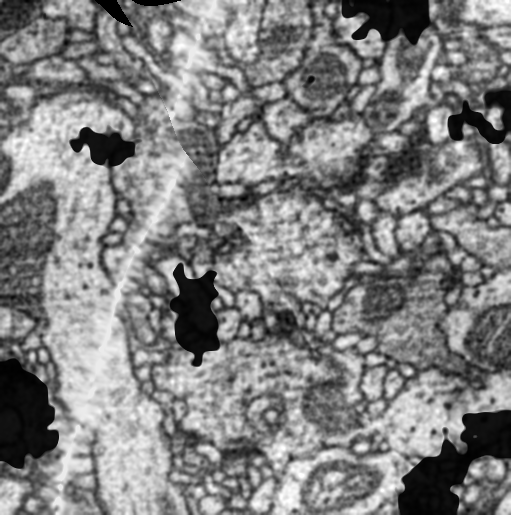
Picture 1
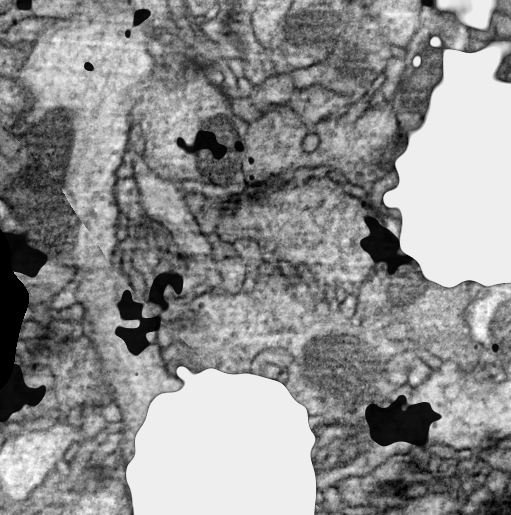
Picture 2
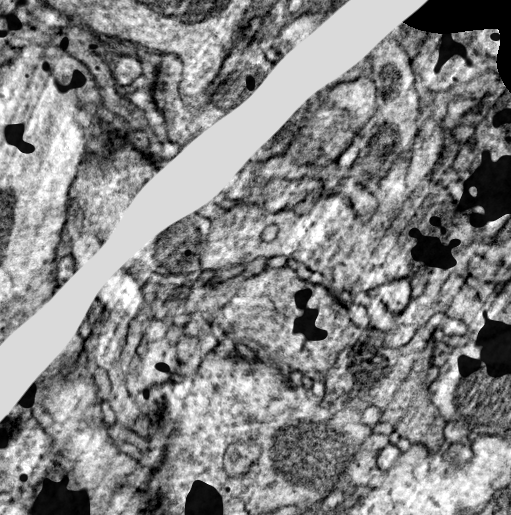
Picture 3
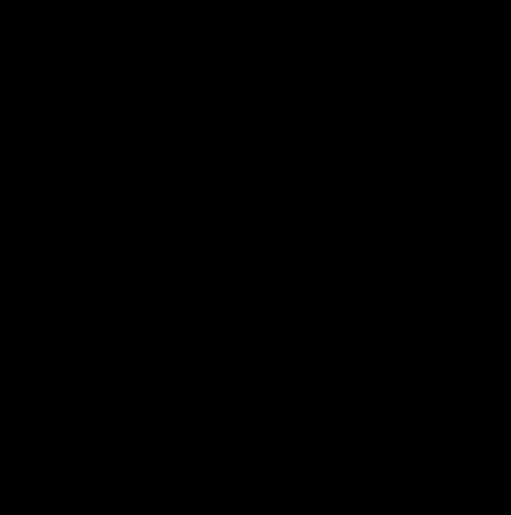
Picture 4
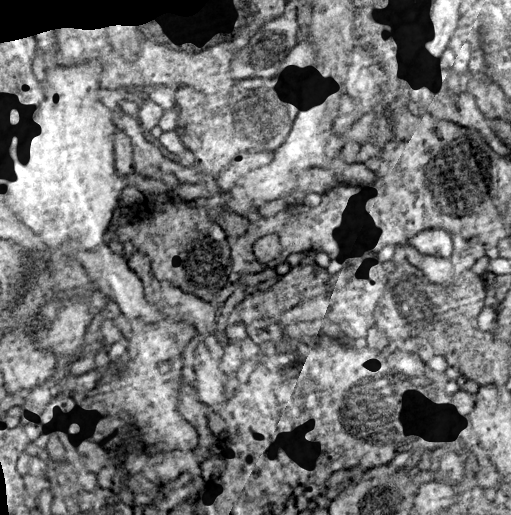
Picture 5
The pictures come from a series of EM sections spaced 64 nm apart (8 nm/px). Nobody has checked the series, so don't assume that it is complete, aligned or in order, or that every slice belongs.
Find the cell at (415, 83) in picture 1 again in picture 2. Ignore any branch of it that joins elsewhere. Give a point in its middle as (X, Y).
(433, 56)

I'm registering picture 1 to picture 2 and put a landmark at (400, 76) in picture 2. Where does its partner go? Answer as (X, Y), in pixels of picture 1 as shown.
(373, 88)

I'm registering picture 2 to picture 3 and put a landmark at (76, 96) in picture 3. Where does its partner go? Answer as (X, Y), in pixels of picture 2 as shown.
(152, 27)

